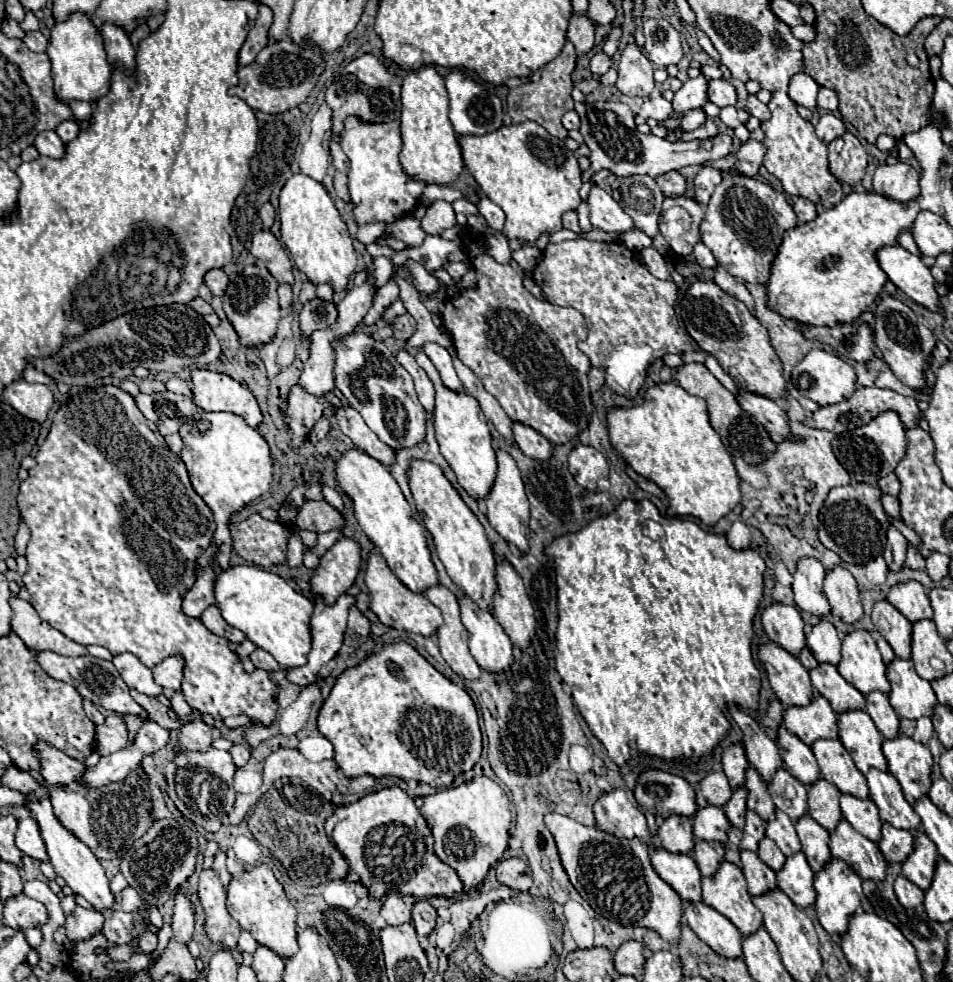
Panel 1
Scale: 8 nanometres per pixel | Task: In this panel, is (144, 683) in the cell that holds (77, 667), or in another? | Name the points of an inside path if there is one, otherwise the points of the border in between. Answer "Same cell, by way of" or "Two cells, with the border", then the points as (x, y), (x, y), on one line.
Two cells, with the border (111, 661), (124, 679), (124, 682), (131, 689)

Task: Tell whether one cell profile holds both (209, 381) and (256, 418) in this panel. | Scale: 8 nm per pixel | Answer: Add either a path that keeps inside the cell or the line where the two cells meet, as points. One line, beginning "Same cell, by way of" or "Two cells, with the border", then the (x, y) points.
Same cell, by way of (235, 398)

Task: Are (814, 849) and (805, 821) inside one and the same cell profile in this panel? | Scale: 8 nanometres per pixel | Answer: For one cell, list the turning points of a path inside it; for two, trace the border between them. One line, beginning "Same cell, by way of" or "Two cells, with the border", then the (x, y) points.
Same cell, by way of (820, 838)

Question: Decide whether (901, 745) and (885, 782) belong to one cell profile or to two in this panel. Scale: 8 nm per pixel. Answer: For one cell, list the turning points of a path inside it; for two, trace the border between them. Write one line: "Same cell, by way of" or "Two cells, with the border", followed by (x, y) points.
Two cells, with the border (887, 771), (896, 777), (896, 780), (898, 780), (902, 787), (906, 800), (913, 805)

